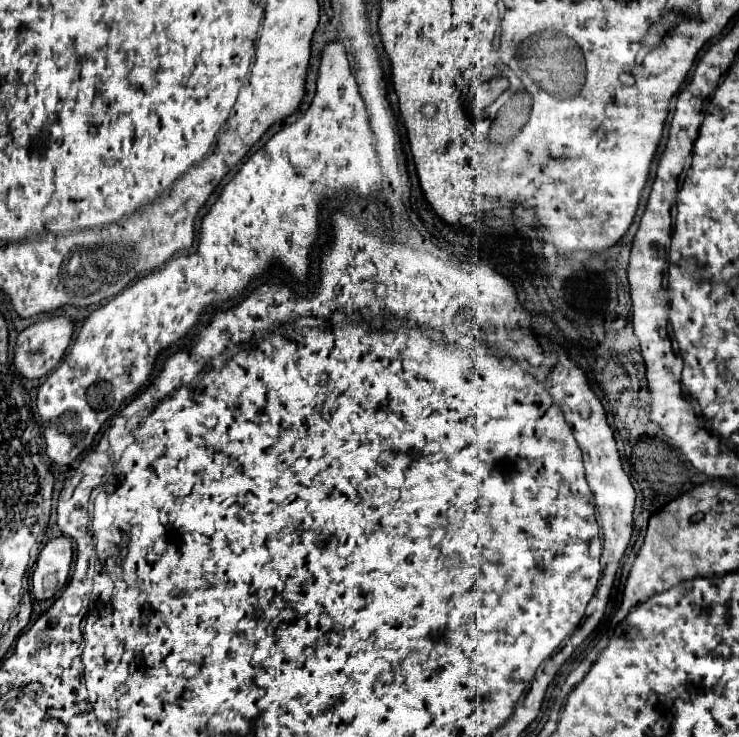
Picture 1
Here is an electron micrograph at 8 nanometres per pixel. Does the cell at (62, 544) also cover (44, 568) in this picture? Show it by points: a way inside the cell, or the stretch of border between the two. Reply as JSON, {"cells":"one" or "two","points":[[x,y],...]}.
{"cells":"one","points":[[48,553]]}

